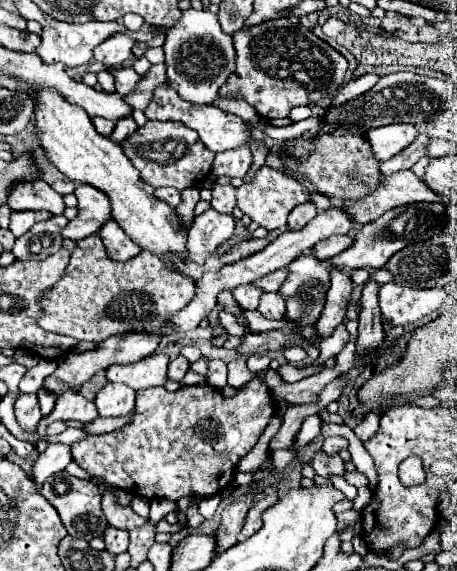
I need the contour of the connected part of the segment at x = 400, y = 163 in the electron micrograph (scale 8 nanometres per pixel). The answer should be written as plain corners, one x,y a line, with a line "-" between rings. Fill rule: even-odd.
420,133
420,135
416,137
416,141
410,143
402,153
398,153
396,157
384,161
384,163
380,165
380,171
384,171
386,175
390,175
390,173
396,173
396,171
400,171
400,169
410,169
420,157
426,155
428,143
430,143
428,135
422,135
422,133

